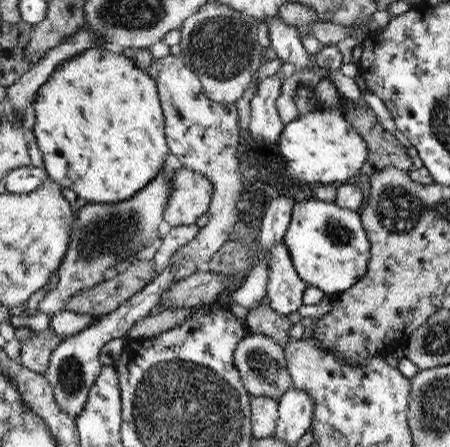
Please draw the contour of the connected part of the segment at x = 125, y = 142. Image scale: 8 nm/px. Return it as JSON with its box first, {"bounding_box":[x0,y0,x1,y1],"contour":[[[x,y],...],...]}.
{"bounding_box":[32,48,167,204],"contour":[[[91,48],[85,53],[79,54],[65,63],[61,64],[54,74],[39,88],[36,97],[34,98],[32,108],[34,111],[34,123],[32,127],[33,134],[39,145],[39,152],[43,154],[43,161],[47,170],[48,177],[53,179],[55,183],[67,188],[67,191],[72,193],[73,197],[85,198],[87,203],[95,202],[95,204],[111,204],[111,202],[123,202],[133,198],[135,194],[139,193],[149,182],[156,178],[158,173],[163,168],[165,156],[167,156],[167,144],[165,144],[165,135],[163,134],[163,113],[161,112],[161,104],[159,104],[159,97],[157,96],[156,80],[151,75],[145,74],[143,69],[139,70],[135,66],[134,60],[129,60],[125,56],[121,56],[121,52],[115,48]]]}

